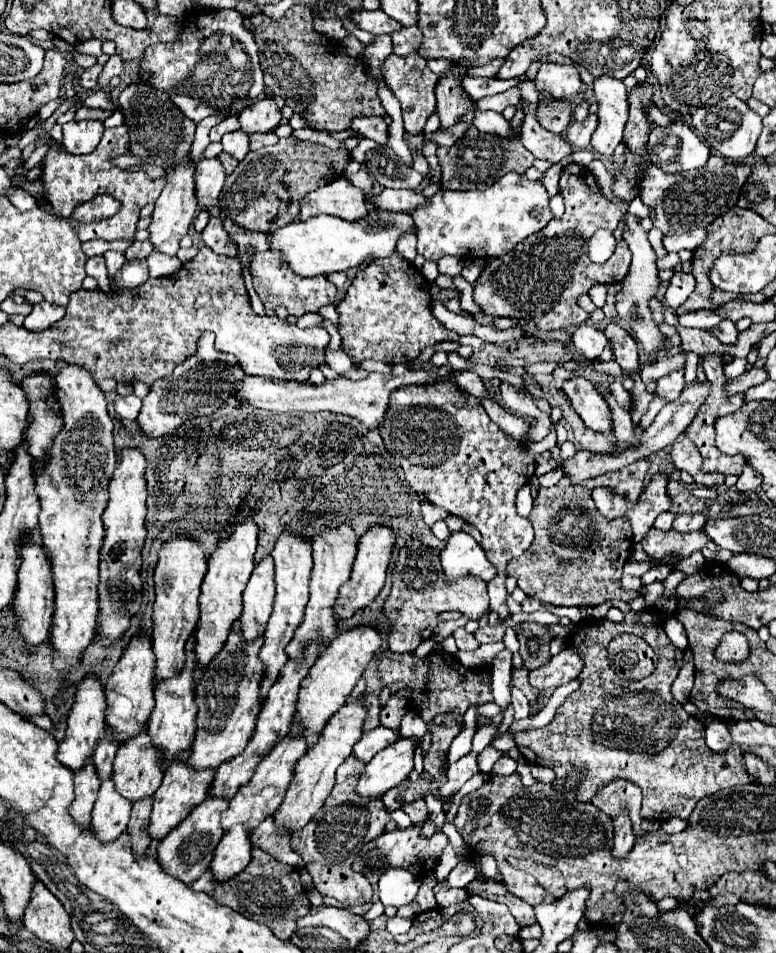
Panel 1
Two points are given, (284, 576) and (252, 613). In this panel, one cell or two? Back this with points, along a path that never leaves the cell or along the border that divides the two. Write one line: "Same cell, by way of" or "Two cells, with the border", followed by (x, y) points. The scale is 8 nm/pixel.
Two cells, with the border (264, 635), (267, 622), (269, 621), (270, 615), (272, 614), (276, 594), (276, 586), (274, 585), (275, 563), (274, 558), (271, 556), (271, 553)

